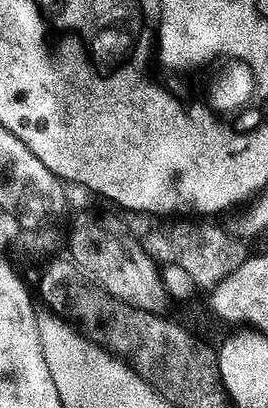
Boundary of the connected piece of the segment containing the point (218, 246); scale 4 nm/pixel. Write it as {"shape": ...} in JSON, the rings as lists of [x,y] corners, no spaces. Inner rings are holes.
{"shape":[[[179,217],[174,221],[163,221],[160,227],[155,227],[147,236],[142,236],[141,242],[143,248],[145,248],[152,259],[160,265],[181,265],[193,277],[193,281],[199,289],[213,289],[221,281],[225,281],[225,277],[229,277],[240,265],[243,264],[243,260],[247,258],[249,251],[245,249],[244,240],[236,237],[226,226],[218,227],[215,221],[195,221],[199,223],[190,223],[190,218]]]}

